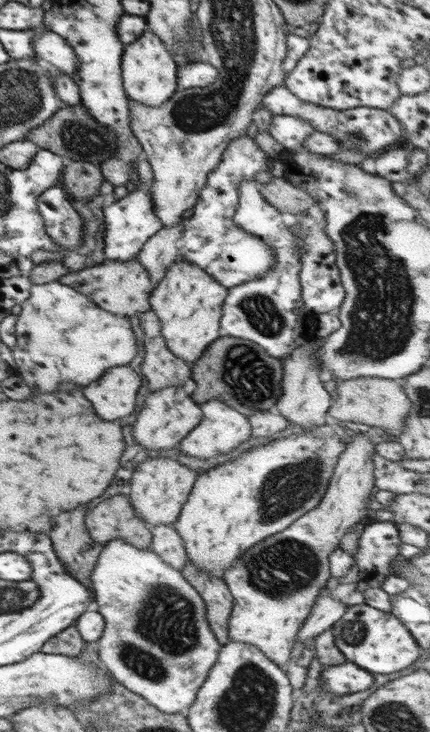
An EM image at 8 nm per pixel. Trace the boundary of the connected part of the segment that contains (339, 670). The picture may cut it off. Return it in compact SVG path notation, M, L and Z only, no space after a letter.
M347 660L340 665L323 667L322 690L336 694L336 696L344 696L344 694L352 694L370 688L374 683L372 678L374 678L373 673L361 669L360 666Z

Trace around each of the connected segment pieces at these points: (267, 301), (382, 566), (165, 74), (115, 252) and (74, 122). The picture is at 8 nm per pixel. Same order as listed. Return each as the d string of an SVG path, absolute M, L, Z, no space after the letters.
M240 182L240 189L239 204L233 221L247 233L272 245L276 264L262 278L228 289L222 305L220 331L224 336L255 342L274 358L286 358L305 342L316 338L315 314L307 309L301 297L301 256L296 249L293 232L282 221L282 213L262 197L257 184Z
M378 521L366 525L360 535L354 564L348 570L348 574L342 578L330 576L320 593L330 593L333 598L344 602L346 606L364 604L364 591L370 587L381 587L388 575L396 573L397 561L408 554L403 547L397 525L394 521Z
M147 29L142 36L127 44L122 54L122 80L127 97L146 106L164 104L176 92L177 68L178 64L174 62L164 42Z
M141 157L137 161L138 183L136 189L128 192L127 196L118 200L109 200L103 207L104 224L104 256L108 260L118 262L128 262L142 250L146 241L154 236L162 227L162 221L154 211L154 202L152 202L152 183L154 183L154 174L151 164Z
M62 106L41 126L30 129L26 140L34 142L40 149L46 149L64 157L66 160L102 164L116 151L116 132L108 130L93 120L84 106Z

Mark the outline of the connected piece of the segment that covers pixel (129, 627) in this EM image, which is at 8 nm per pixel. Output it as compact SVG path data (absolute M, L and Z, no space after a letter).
M112 538L103 546L90 578L95 592L94 608L105 620L102 636L98 639L99 659L109 674L156 709L186 716L221 649L206 620L206 608L200 594L180 570L174 570L150 547L140 550L120 538Z

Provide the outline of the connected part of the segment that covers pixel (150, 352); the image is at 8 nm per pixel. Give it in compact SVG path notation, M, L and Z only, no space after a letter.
M154 310L143 313L141 328L144 332L144 362L141 372L148 380L150 393L169 387L184 387L192 379L192 366L172 355L166 347L161 324Z

